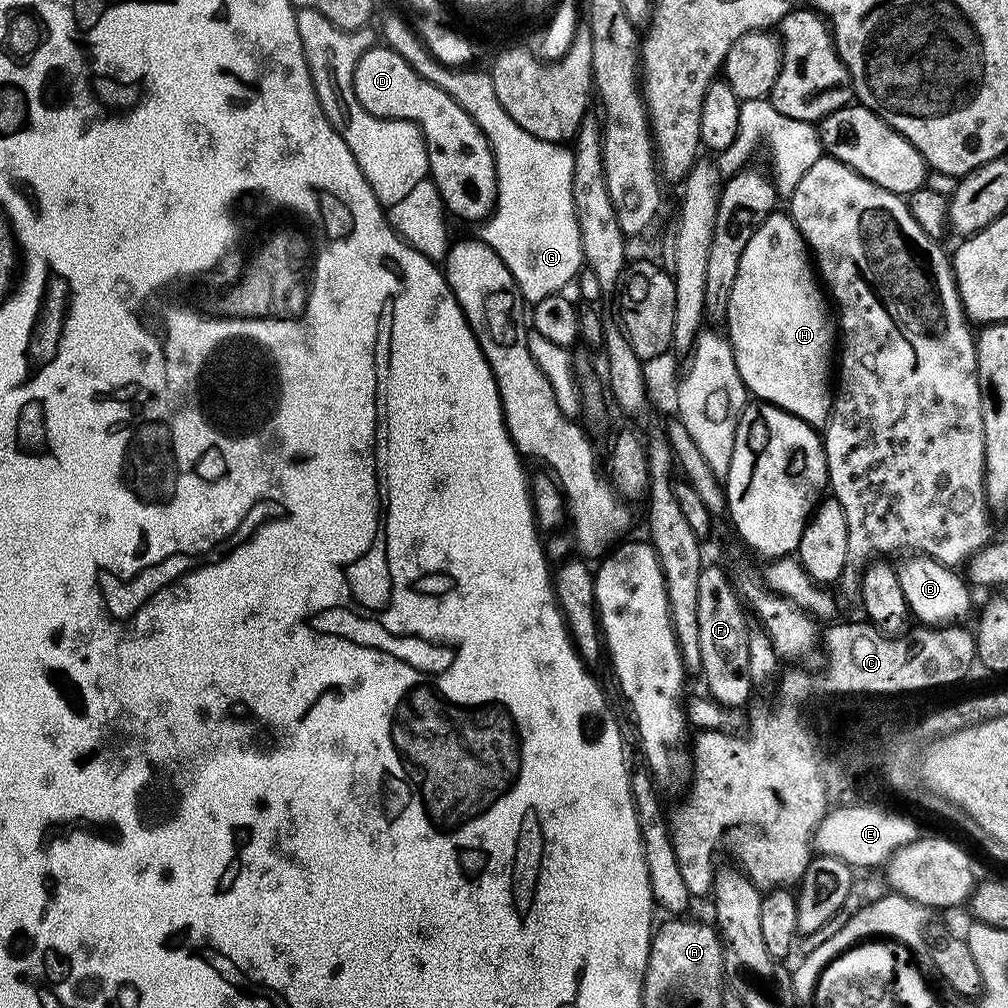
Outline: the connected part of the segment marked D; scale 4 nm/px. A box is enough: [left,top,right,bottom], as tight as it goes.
[352,46,496,222]

